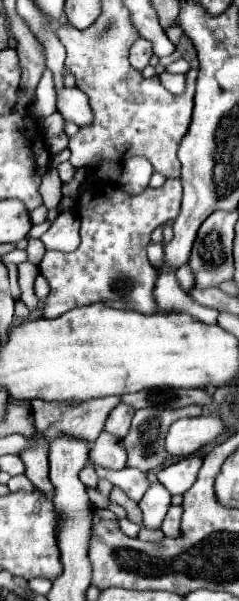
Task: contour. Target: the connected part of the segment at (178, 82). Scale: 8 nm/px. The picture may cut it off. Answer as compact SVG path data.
M159 75L163 87L175 95L183 93L185 89L185 75Z

